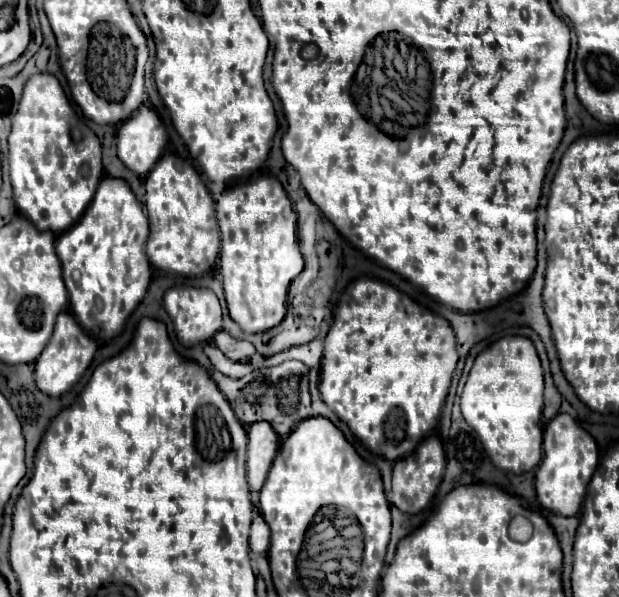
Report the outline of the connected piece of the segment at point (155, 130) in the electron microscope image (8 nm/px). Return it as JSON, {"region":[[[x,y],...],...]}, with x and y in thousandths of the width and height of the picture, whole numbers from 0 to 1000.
{"region":[[[236,178],[191,211],[191,265],[223,295],[242,288],[270,241],[258,198]]]}

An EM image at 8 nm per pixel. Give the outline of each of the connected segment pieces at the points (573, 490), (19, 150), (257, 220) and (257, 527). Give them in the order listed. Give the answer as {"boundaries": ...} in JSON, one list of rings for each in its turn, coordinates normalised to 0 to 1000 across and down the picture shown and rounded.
{"boundaries":[[[[901,693],[892,700],[879,720],[879,767],[866,791],[866,834],[876,851],[905,861],[905,864],[931,864],[937,858],[947,814],[966,777],[966,750],[960,734],[937,717],[924,697]]],[[[55,124],[32,168],[13,228],[13,271],[23,335],[61,385],[103,389],[149,338],[165,298],[165,261],[158,228],[126,198],[97,137],[84,124]]],[[[420,295],[391,312],[362,318],[349,338],[349,369],[359,392],[355,419],[355,459],[365,492],[365,509],[372,533],[394,556],[430,556],[456,539],[462,526],[462,496],[468,472],[488,456],[491,432],[481,415],[481,382],[478,382],[478,352],[468,332],[462,328],[456,308],[443,295]]],[[[410,861],[404,888],[404,921],[410,928],[430,928],[436,915],[436,884],[420,861]]]]}

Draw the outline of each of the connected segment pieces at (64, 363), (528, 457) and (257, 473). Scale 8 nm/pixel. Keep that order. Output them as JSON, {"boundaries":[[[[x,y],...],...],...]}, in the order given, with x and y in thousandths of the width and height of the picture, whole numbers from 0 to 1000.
{"boundaries":[[[[100,523],[90,536],[87,559],[81,573],[74,576],[71,590],[55,606],[55,637],[58,647],[78,660],[78,663],[97,663],[107,653],[113,653],[136,626],[136,620],[145,613],[155,590],[155,573],[129,549],[123,533],[113,523]]],[[[817,563],[775,590],[746,657],[746,697],[775,730],[798,781],[834,794],[856,791],[876,767],[876,613],[863,576],[847,563]]],[[[414,707],[401,717],[401,811],[417,824],[433,797],[439,771],[449,757],[449,730],[433,707]]]]}

